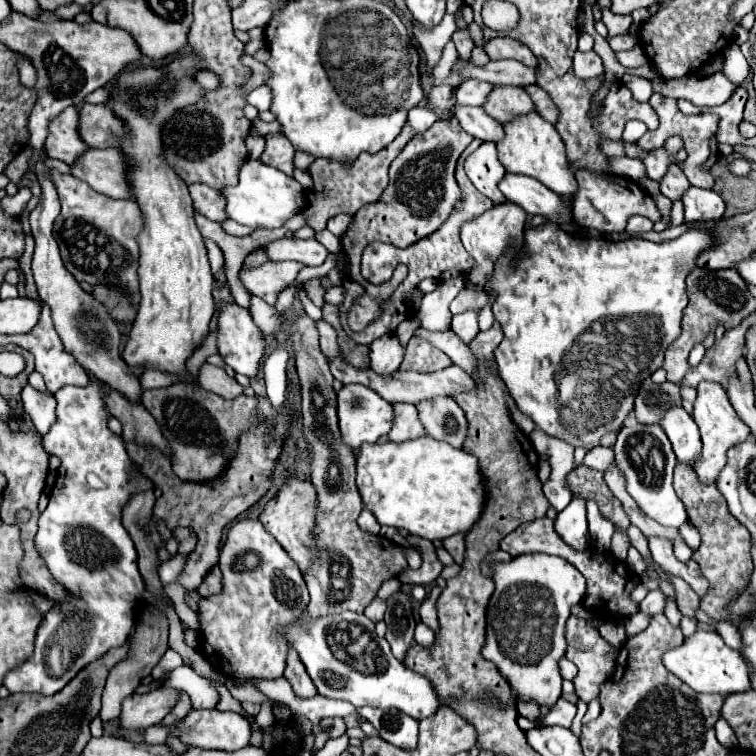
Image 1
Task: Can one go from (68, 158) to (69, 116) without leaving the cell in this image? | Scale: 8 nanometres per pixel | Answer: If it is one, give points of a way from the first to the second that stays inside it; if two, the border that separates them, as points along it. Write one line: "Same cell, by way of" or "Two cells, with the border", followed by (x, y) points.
Same cell, by way of (70, 157)

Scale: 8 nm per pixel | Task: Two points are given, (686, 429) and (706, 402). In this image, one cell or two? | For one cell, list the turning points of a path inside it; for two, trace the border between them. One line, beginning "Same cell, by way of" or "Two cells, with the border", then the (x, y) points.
Two cells, with the border (692, 416), (695, 424), (699, 427), (702, 442), (701, 453), (694, 467)

